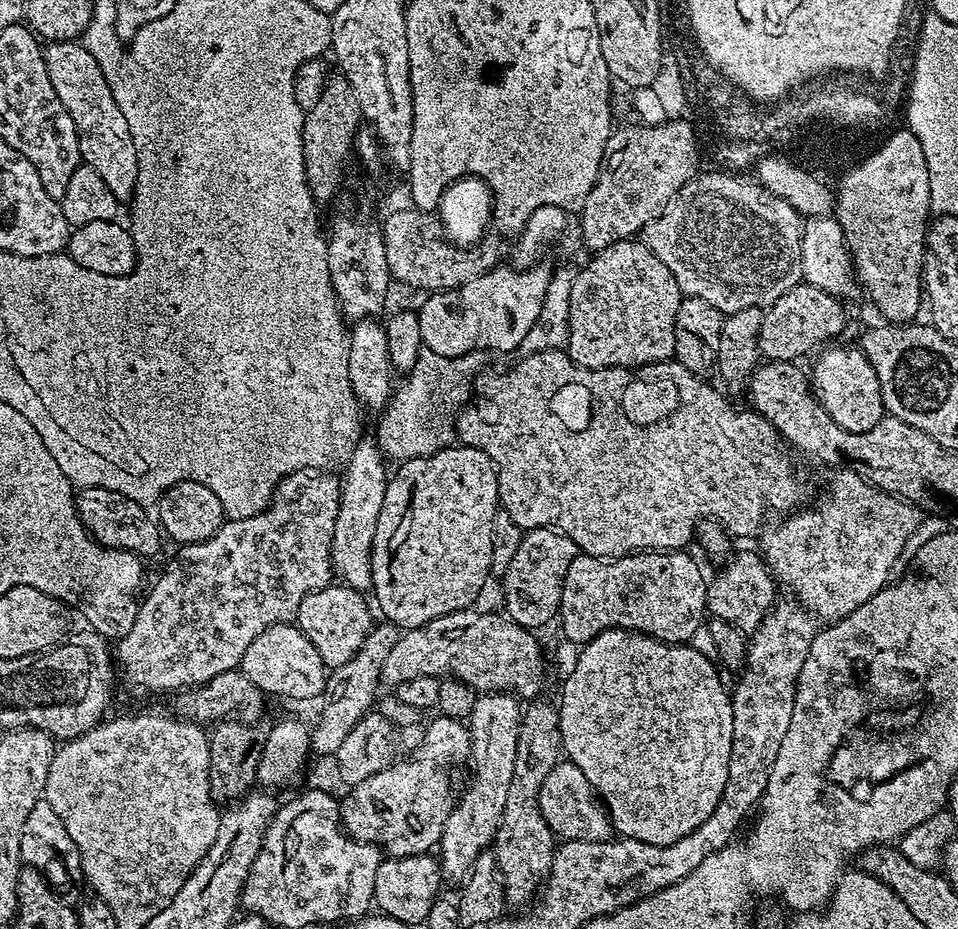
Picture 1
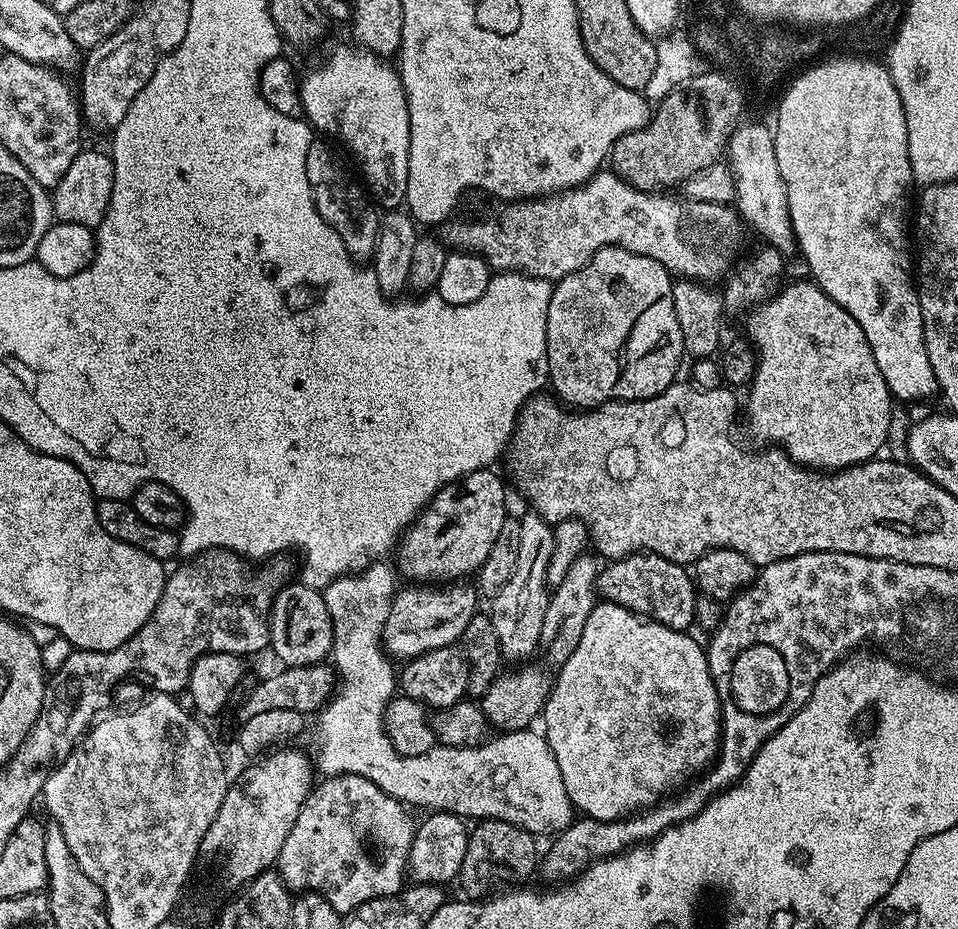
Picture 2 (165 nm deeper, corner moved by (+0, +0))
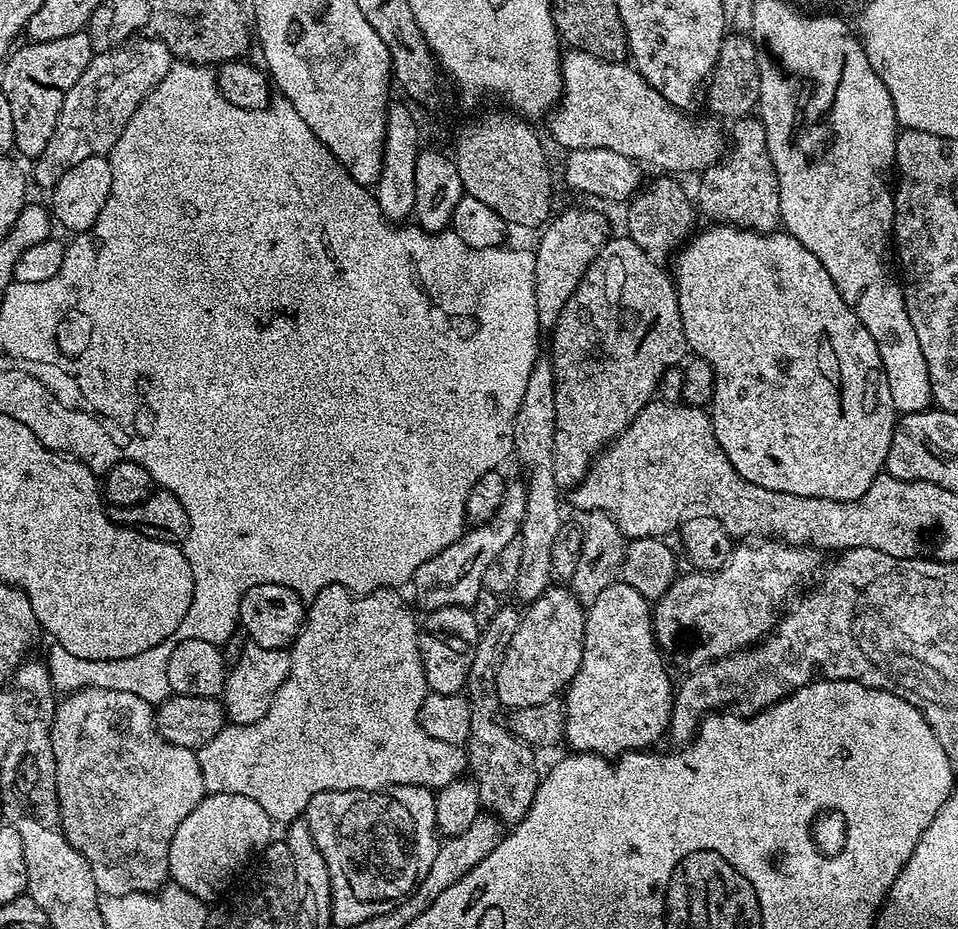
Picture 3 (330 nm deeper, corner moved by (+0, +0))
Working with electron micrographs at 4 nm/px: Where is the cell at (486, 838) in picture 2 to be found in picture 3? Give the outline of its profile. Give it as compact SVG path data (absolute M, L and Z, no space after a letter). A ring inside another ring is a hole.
M502 606L498 614L494 614L494 618L490 618L490 622L481 627L466 685L468 703L472 706L470 734L466 745L468 768L476 775L474 783L481 809L495 816L504 826L515 826L528 813L538 783L537 753L508 729L496 689L498 666L502 666L502 658L510 646L510 638L514 638L514 630L518 630L521 615L519 607Z

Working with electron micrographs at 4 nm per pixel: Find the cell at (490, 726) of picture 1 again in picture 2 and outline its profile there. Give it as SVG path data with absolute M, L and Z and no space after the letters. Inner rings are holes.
M534 511L525 512L525 516L519 517L522 542L518 545L518 566L514 566L510 582L506 582L500 593L490 600L494 630L500 635L500 649L504 660L508 662L524 662L538 652L542 618L546 618L546 606L550 595L547 567L550 566L550 558L554 552L553 525Z

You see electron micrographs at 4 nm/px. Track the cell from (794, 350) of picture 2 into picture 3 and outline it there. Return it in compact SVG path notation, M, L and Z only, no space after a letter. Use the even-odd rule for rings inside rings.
M729 224L708 227L712 228L705 232L697 231L675 257L674 283L682 330L688 339L688 347L695 355L710 362L714 370L716 385L710 415L718 446L722 446L726 458L730 458L730 466L734 466L734 470L738 470L738 474L742 474L746 482L754 482L754 486L810 498L862 498L862 494L870 490L870 482L874 482L874 478L885 471L890 442L898 419L894 398L890 398L890 382L886 382L886 370L882 366L878 346L874 346L874 338L870 338L870 330L866 330L858 314L854 314L854 310L846 306L842 294L838 294L838 286L834 286L834 278L826 274L826 266L822 266L822 262L818 262L818 258L814 258L814 254L810 254L810 250L806 250L806 246L798 242L798 238L783 230L746 232L742 228L732 228Z

